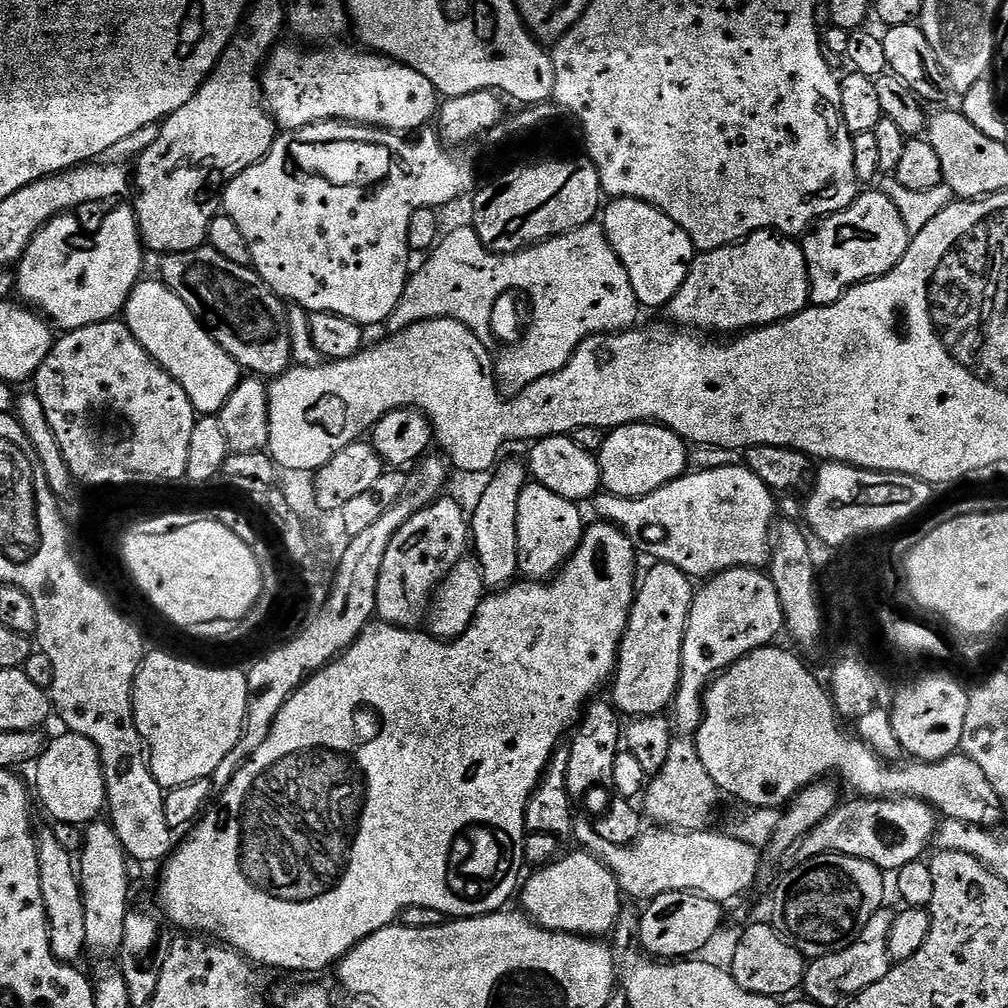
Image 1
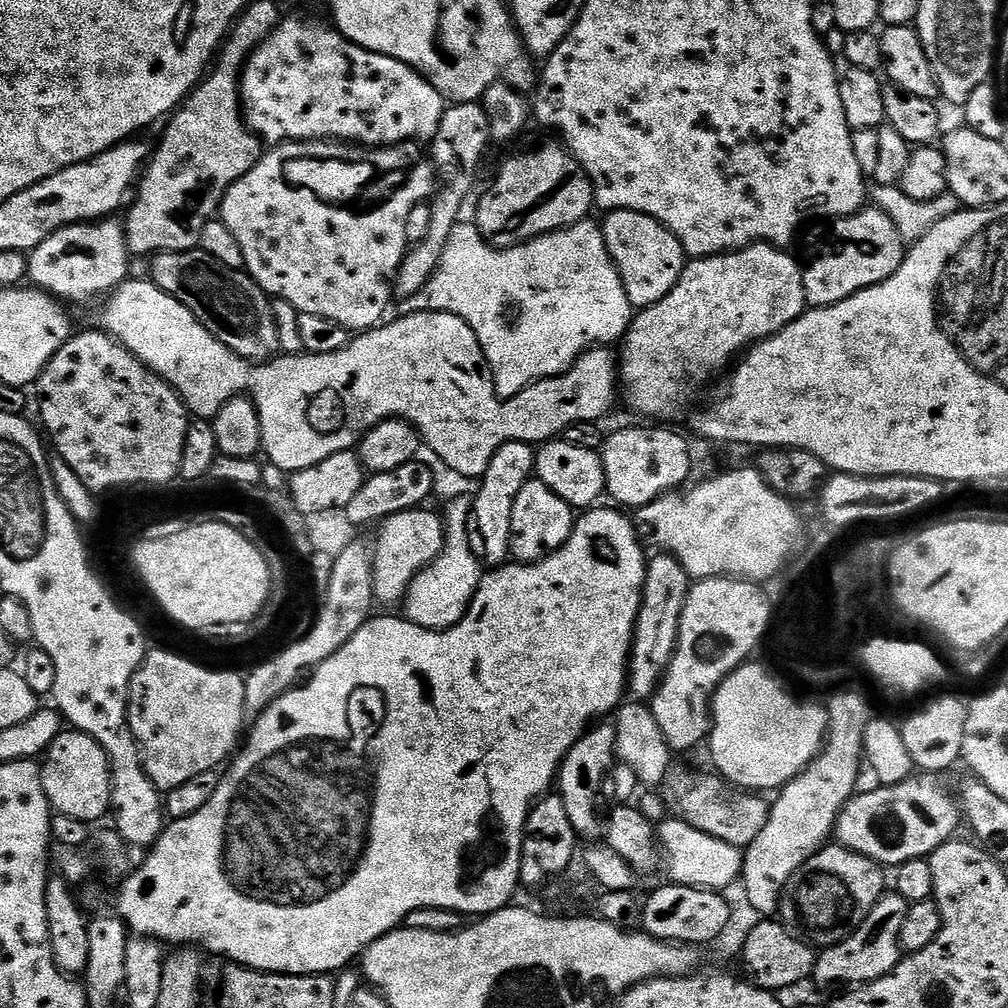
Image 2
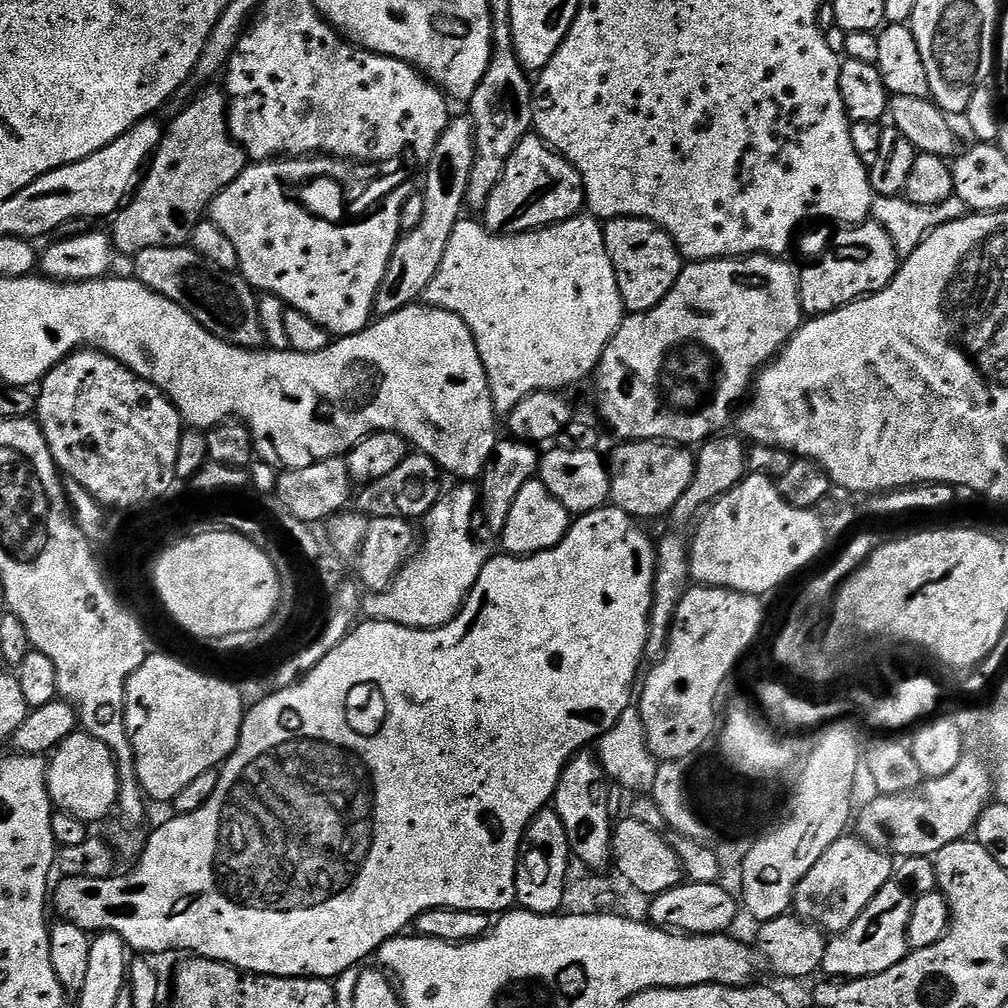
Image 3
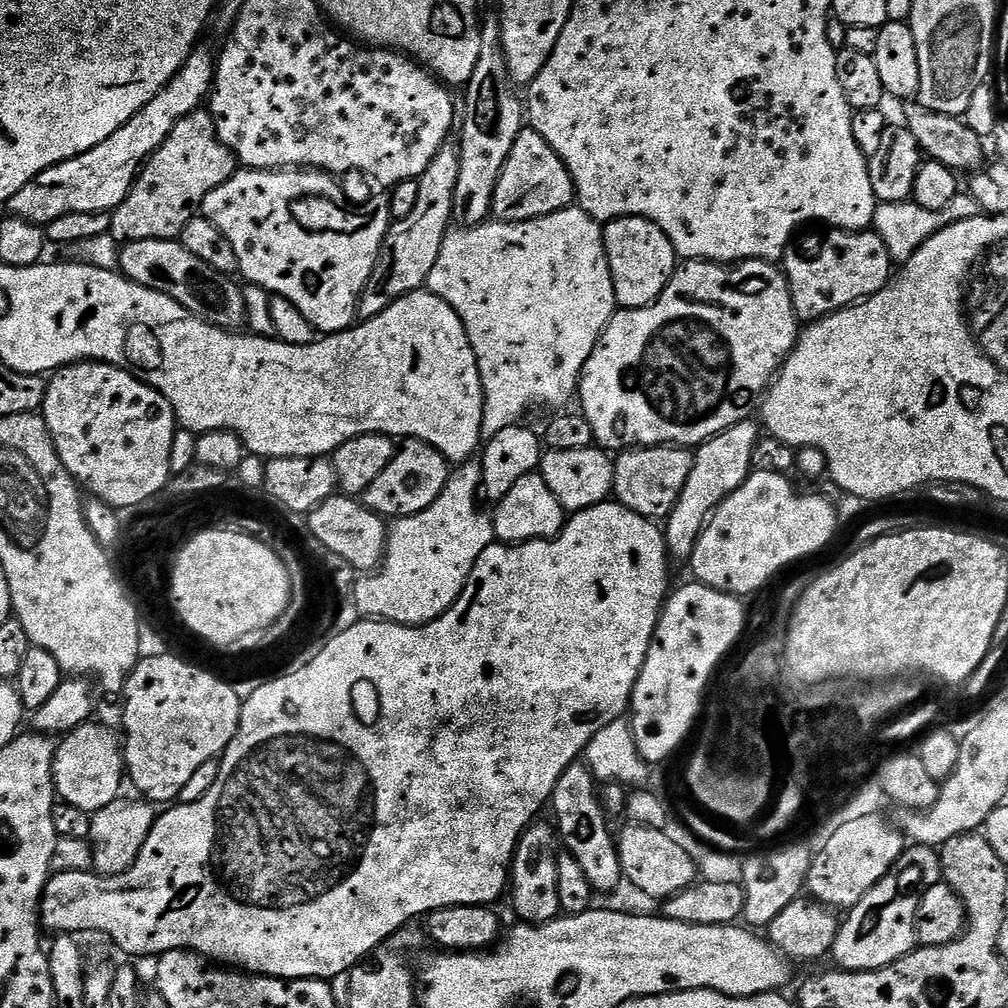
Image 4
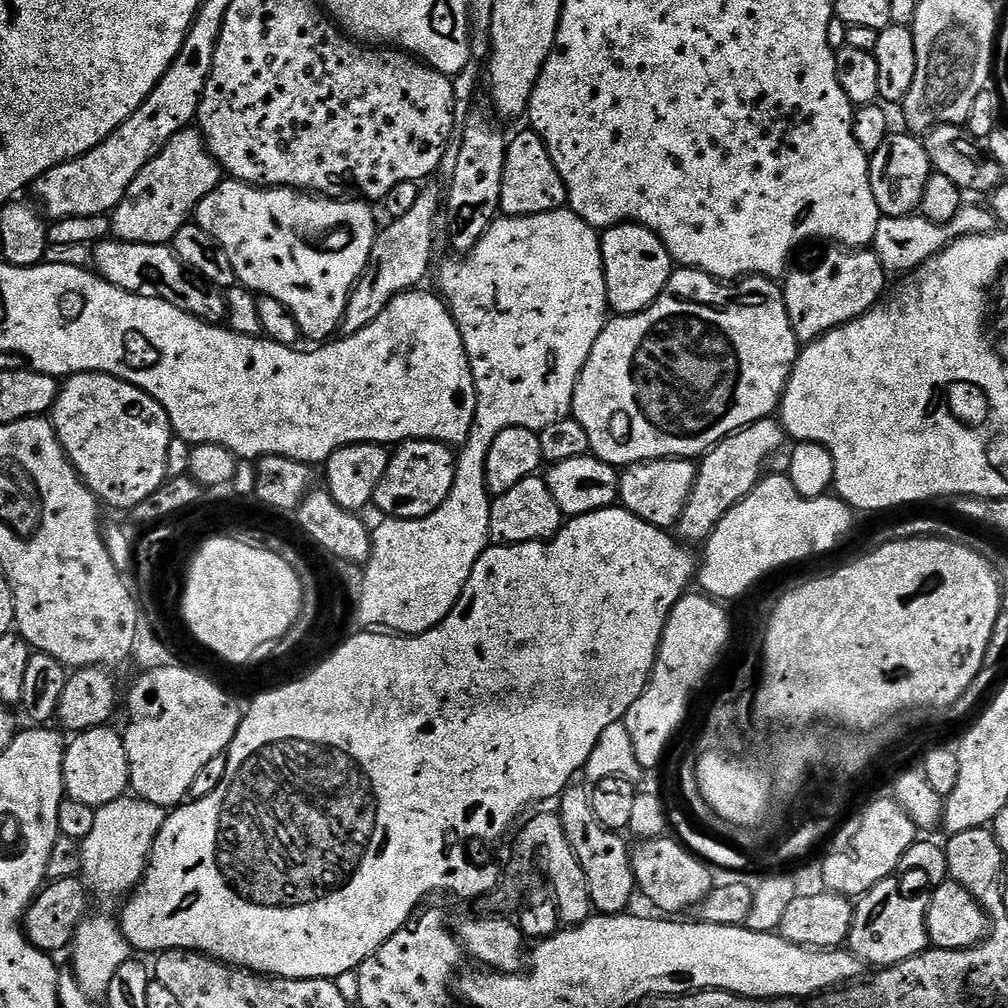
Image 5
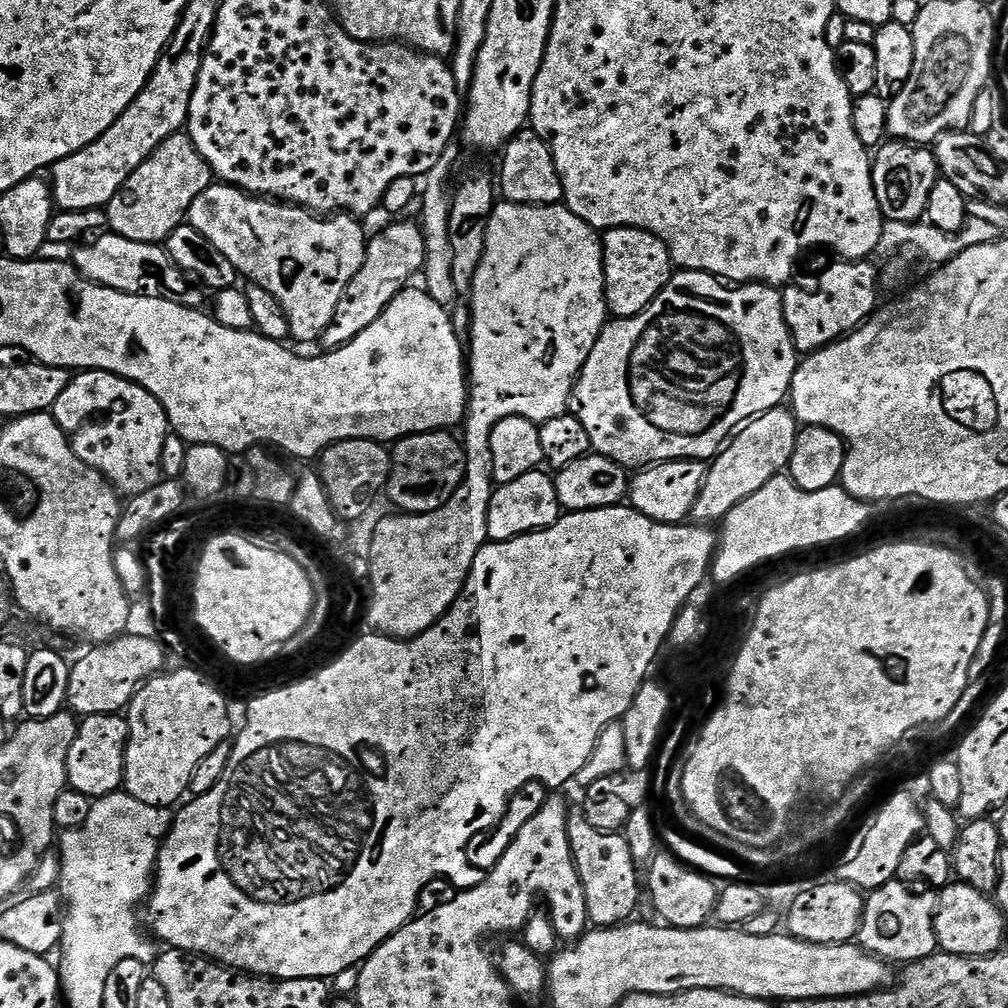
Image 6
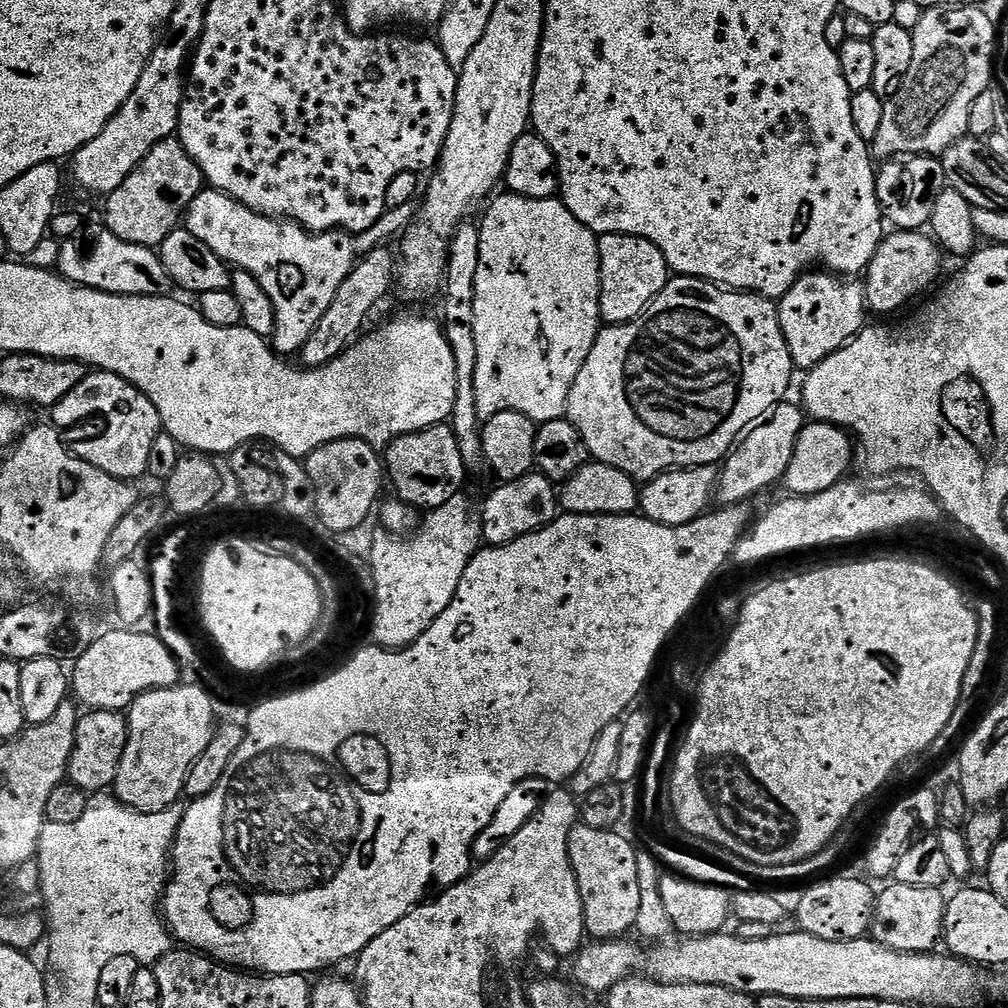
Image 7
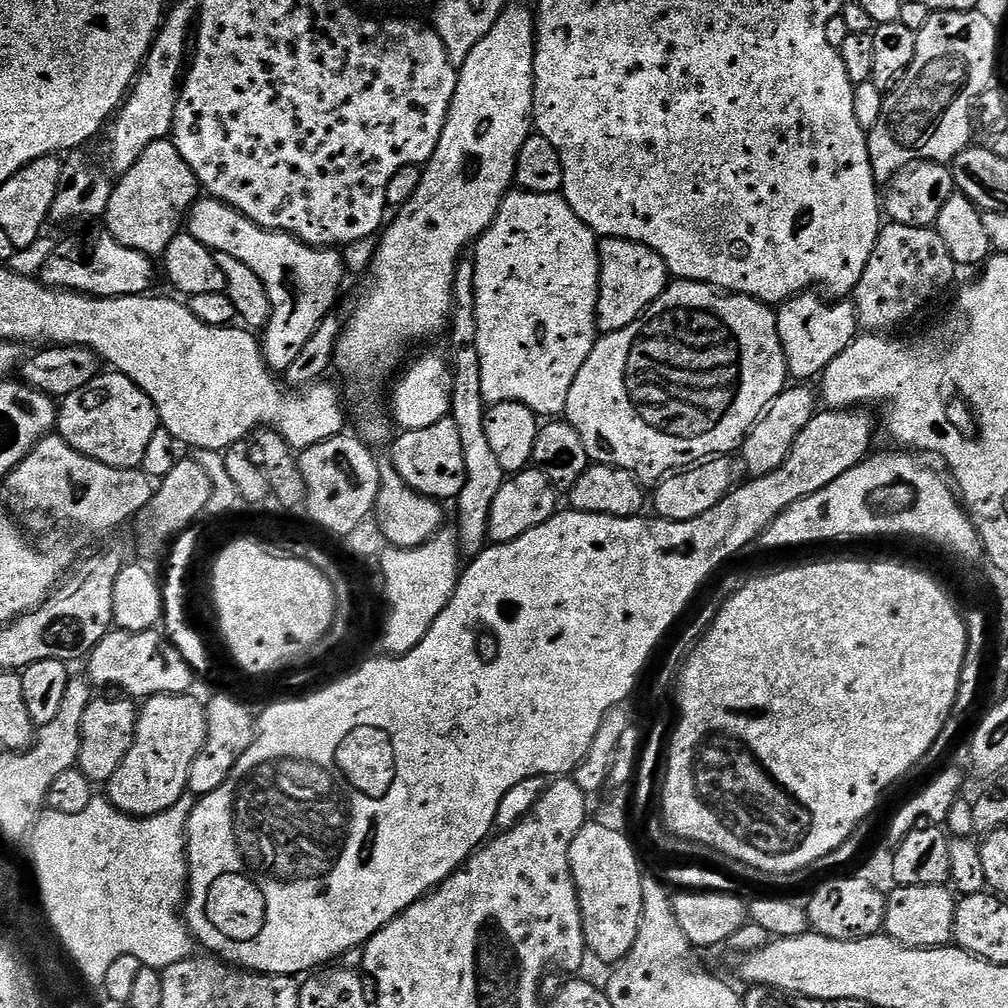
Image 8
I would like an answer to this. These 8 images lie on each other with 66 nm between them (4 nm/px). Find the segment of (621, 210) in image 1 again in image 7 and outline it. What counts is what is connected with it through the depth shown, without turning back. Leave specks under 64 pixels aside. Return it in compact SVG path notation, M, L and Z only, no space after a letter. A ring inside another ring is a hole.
M605 232L600 242L600 315L605 325L637 320L648 303L668 285L670 269L662 250L641 236Z

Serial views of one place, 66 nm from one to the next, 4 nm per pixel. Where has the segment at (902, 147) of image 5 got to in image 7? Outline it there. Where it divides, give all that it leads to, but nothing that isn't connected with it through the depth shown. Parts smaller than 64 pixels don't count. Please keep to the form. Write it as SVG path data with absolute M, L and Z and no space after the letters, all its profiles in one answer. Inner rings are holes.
M889 156L879 165L876 193L885 221L896 230L920 230L931 225L934 202L947 185L943 159L935 156Z

